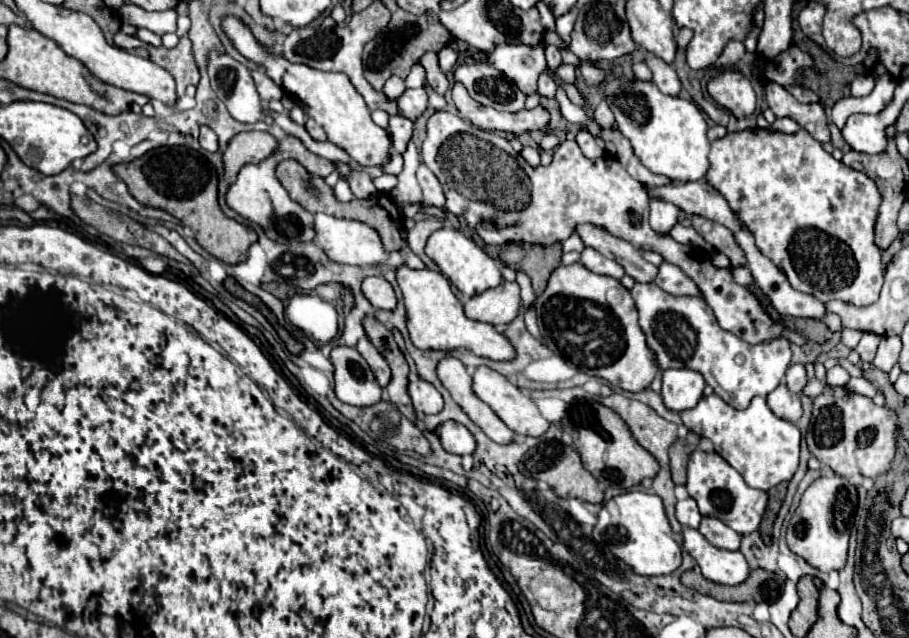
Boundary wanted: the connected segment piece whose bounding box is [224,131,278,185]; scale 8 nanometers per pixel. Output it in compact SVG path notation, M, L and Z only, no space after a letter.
M248 131L244 135L236 135L228 149L224 151L224 169L226 181L236 183L238 171L248 163L260 163L268 159L278 149L278 139L266 131Z

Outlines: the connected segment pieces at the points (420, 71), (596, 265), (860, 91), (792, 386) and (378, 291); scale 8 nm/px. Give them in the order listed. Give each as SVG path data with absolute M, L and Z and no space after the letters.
M416 63L416 65L410 69L410 73L408 73L408 77L404 79L404 83L406 83L406 87L424 87L424 83L426 83L424 67L422 67L420 63Z
M586 247L582 251L580 263L584 263L590 271L596 271L600 275L608 275L608 277L614 277L614 279L622 279L626 275L626 271L624 271L624 267L620 263L604 257L600 251L596 251L592 247Z
M860 75L852 81L852 95L864 97L874 89L874 77L872 75Z
M800 363L790 365L788 371L786 371L786 387L788 387L792 393L802 393L804 385L806 385L804 365L800 365Z
M366 277L364 283L362 283L362 291L374 307L386 309L386 311L396 309L398 301L396 301L394 289L384 277Z

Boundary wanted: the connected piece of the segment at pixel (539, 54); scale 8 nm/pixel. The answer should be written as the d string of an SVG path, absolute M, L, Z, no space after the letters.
M500 45L496 51L488 53L490 63L504 71L526 95L536 93L538 75L546 69L544 45L528 47L528 45Z

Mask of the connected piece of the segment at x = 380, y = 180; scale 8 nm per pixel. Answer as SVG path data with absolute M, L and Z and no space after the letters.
M382 175L382 177L376 177L374 179L374 185L376 185L376 189L378 191L382 191L382 193L390 193L396 185L398 185L398 177L396 175Z

